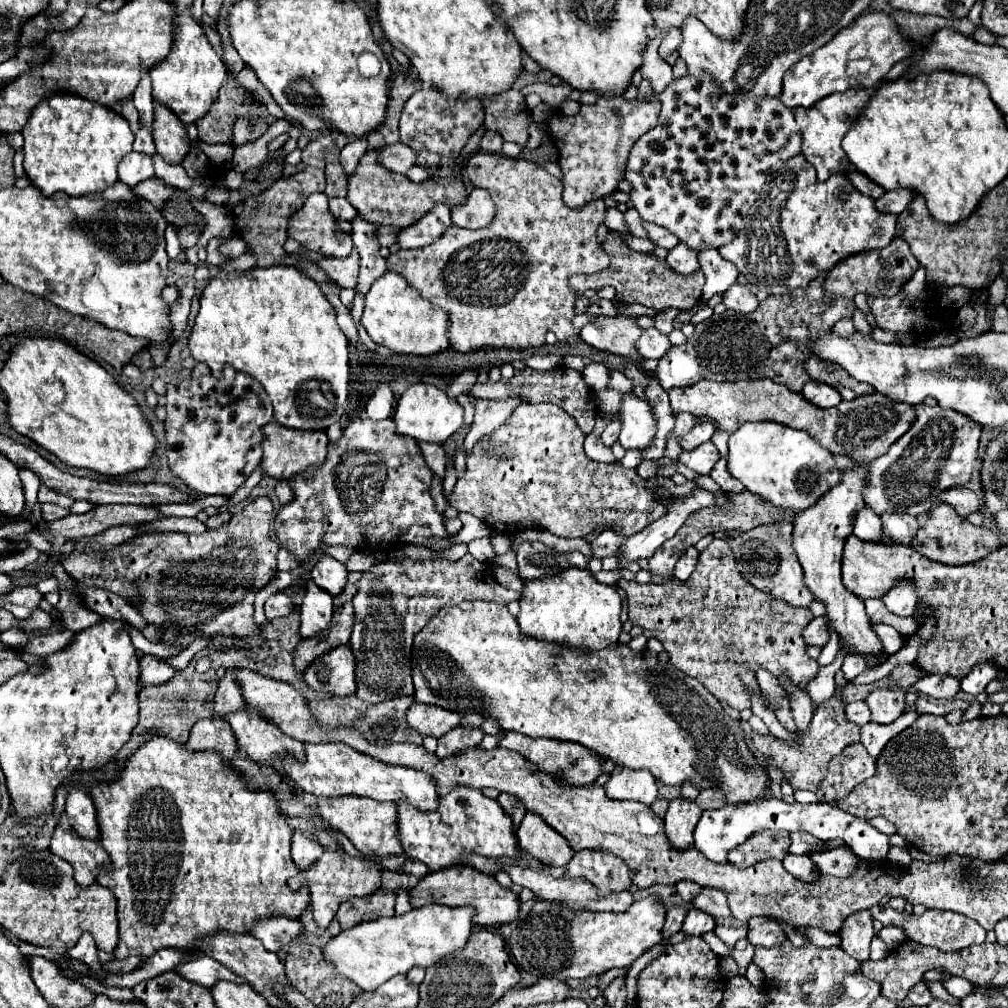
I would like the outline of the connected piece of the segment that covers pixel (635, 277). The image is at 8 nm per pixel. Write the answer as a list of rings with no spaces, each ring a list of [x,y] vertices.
[[[608,231],[606,239],[604,239],[604,249],[610,257],[608,269],[604,269],[600,273],[592,273],[592,275],[572,275],[568,283],[574,293],[584,293],[590,289],[602,289],[606,285],[612,285],[616,289],[616,297],[612,301],[614,305],[640,303],[654,311],[664,311],[664,309],[672,309],[672,307],[674,309],[690,309],[700,301],[702,285],[704,285],[702,271],[696,271],[696,275],[678,275],[678,273],[670,271],[670,267],[656,255],[632,251],[618,231]]]

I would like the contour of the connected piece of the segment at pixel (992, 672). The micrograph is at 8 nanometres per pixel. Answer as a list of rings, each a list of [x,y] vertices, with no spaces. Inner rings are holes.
[[[990,661],[980,663],[972,667],[972,671],[962,679],[962,691],[970,695],[980,695],[996,675],[998,675],[998,669]]]

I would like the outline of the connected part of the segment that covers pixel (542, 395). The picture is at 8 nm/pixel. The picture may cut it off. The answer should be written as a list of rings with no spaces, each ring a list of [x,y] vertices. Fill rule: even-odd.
[[[526,367],[522,373],[516,373],[508,383],[498,381],[498,383],[476,383],[472,387],[472,393],[480,399],[494,399],[494,401],[504,401],[510,397],[522,397],[528,403],[558,403],[562,409],[566,409],[578,423],[578,427],[584,431],[584,435],[590,435],[594,429],[594,419],[596,419],[596,399],[594,391],[584,383],[582,373],[570,369],[570,367],[556,367],[550,371],[534,371]]]

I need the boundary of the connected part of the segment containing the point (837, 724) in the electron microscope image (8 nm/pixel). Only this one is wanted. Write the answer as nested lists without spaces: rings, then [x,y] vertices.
[[[828,699],[824,705],[814,709],[814,717],[808,731],[798,735],[798,747],[790,747],[776,737],[764,737],[760,733],[754,735],[756,747],[768,755],[768,765],[780,767],[784,771],[784,777],[790,781],[794,789],[808,789],[808,791],[818,789],[830,759],[840,755],[844,747],[858,741],[860,741],[860,727],[854,727],[854,723],[846,719],[844,703],[840,699]]]

